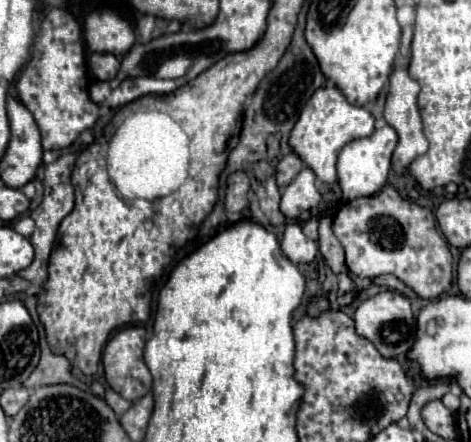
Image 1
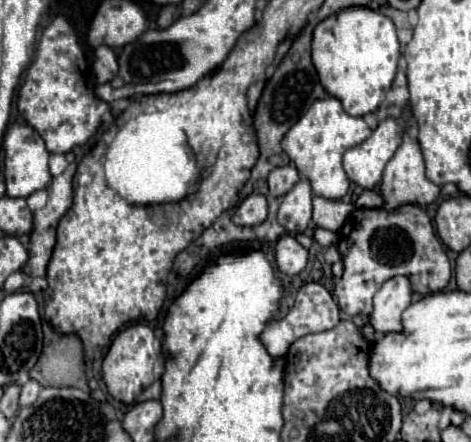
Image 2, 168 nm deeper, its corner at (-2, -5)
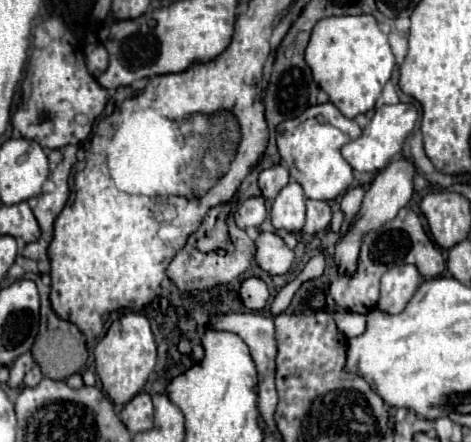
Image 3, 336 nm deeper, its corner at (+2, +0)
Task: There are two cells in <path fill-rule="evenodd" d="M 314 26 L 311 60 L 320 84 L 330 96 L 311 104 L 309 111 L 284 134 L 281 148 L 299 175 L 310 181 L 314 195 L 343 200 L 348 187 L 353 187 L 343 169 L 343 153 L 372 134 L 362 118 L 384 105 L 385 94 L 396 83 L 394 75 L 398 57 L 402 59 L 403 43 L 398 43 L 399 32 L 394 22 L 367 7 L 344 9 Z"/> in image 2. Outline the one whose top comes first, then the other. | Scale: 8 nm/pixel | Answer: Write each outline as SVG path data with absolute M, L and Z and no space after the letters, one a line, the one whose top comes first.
M350 7L327 17L312 27L311 60L317 71L320 84L328 94L340 101L348 115L363 117L376 112L384 105L385 94L396 83L396 67L398 57L402 59L403 43L398 43L399 35L394 22L380 12L367 7Z
M329 96L327 99L314 101L298 119L294 126L284 134L281 148L291 162L295 164L299 175L310 181L312 193L324 199L346 199L348 187L353 187L346 171L343 169L343 153L366 141L372 129L364 122L363 117L348 115L338 99Z

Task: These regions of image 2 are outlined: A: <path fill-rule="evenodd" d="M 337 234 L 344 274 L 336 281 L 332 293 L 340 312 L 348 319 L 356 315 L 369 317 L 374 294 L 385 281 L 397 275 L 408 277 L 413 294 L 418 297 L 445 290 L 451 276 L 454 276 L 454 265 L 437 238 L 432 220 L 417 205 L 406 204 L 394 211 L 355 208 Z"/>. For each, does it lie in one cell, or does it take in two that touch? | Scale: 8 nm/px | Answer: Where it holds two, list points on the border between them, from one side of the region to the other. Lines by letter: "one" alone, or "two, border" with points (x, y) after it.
A: one

